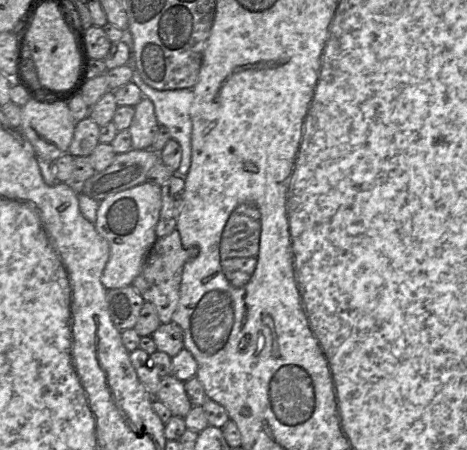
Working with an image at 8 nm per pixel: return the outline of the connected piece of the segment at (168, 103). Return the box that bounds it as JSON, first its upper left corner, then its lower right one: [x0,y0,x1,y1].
[122,30,193,176]

